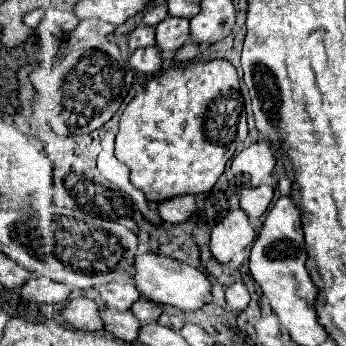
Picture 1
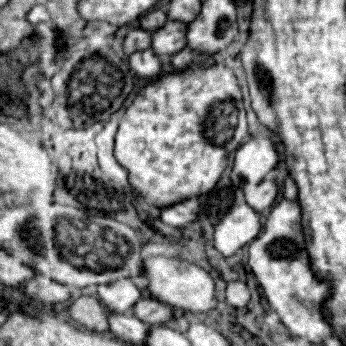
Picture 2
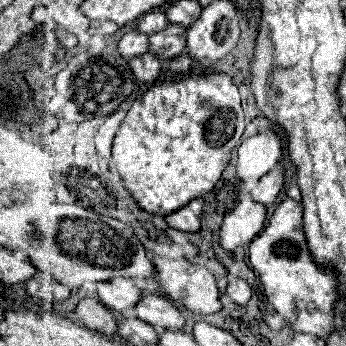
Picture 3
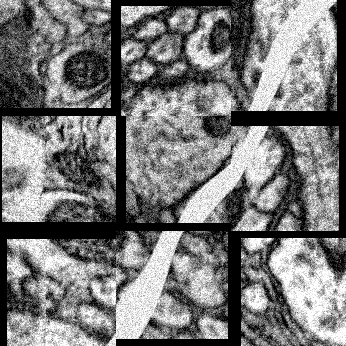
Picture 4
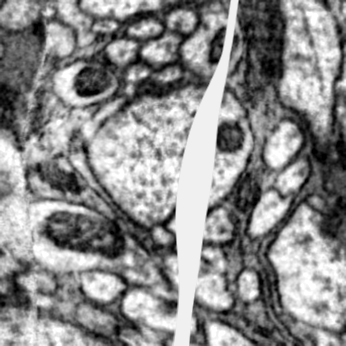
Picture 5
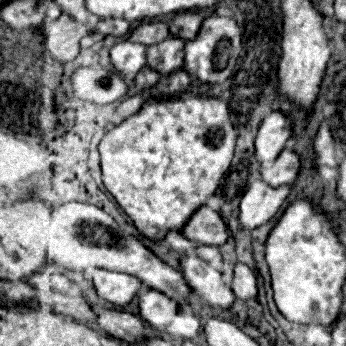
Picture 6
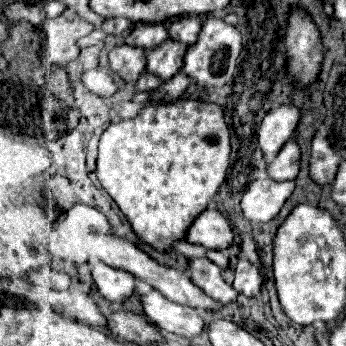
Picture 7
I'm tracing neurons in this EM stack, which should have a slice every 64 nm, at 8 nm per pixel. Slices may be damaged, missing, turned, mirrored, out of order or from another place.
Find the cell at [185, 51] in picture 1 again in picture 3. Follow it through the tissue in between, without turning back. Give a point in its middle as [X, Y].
[182, 65]

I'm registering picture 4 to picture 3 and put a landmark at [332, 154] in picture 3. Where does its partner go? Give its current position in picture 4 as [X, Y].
[329, 167]

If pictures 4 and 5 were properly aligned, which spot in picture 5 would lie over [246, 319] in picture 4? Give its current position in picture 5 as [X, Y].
[236, 311]

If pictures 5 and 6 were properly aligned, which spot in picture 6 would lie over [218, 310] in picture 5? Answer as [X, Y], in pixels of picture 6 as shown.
[215, 309]

